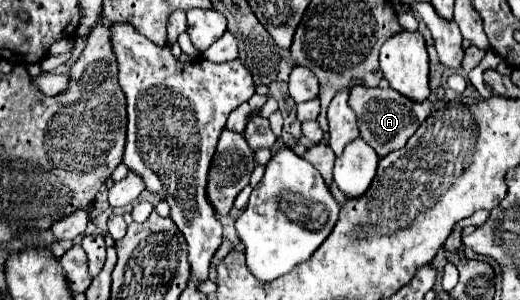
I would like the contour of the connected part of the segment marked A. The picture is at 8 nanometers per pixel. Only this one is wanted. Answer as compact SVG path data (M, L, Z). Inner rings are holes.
M357 86L349 94L349 106L357 114L357 124L361 138L377 152L379 158L387 156L389 152L403 148L407 138L425 122L425 118L431 114L433 104L429 100L425 102L415 102L405 98L393 88L381 90L381 88L367 88L367 86Z

